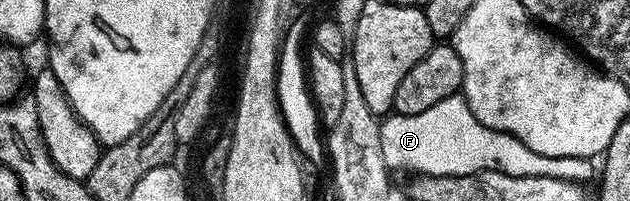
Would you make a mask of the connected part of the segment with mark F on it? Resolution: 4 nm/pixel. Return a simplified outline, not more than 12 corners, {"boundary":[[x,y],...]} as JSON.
{"boundary":[[460,94],[380,123],[389,171],[569,177]]}

